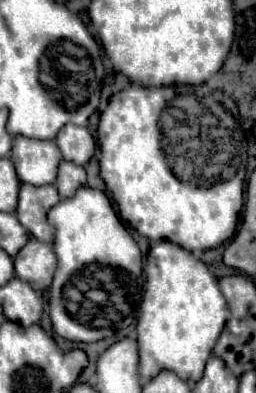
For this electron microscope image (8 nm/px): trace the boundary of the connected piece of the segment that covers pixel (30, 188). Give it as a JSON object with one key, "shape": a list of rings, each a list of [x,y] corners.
{"shape":[[[28,185],[20,187],[20,203],[16,209],[16,217],[30,231],[32,237],[52,243],[54,227],[46,221],[46,213],[60,201],[60,195],[54,185]]]}

